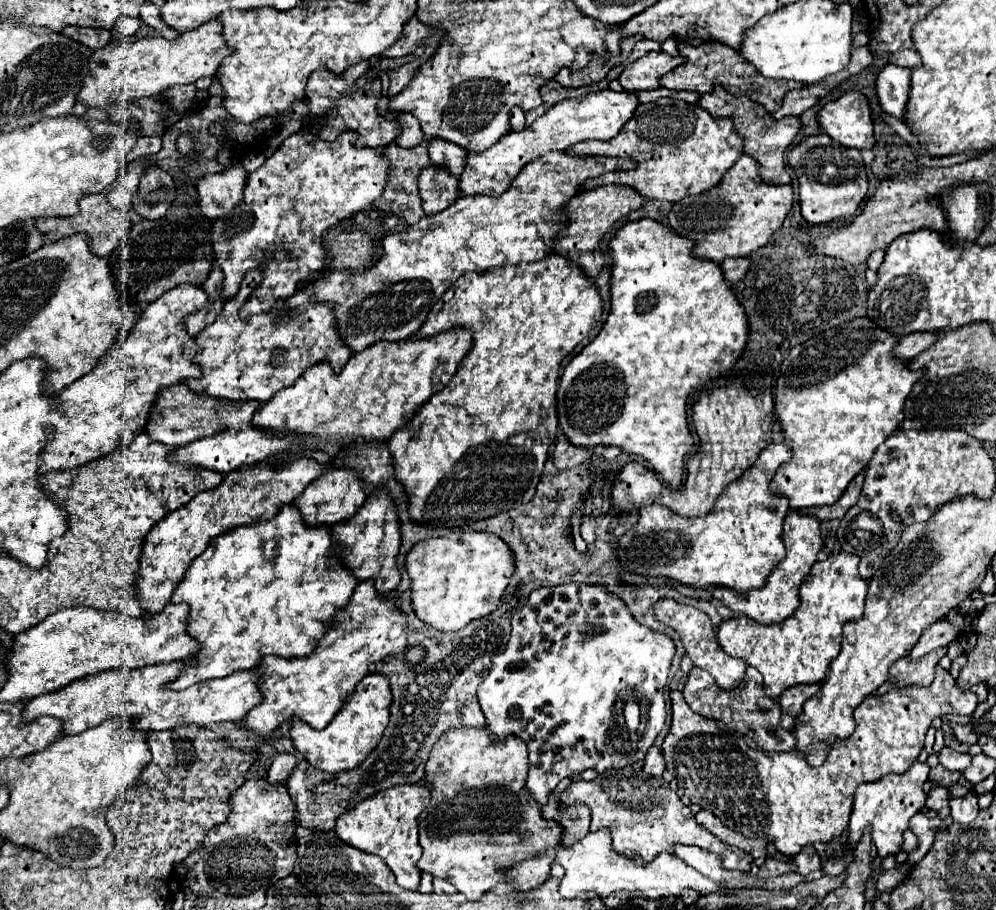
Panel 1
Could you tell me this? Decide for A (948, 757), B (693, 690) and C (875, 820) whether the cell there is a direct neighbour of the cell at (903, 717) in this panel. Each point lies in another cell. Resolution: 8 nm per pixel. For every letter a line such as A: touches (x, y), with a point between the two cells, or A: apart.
A: apart
B: touches (731, 730)
C: touches (868, 782)

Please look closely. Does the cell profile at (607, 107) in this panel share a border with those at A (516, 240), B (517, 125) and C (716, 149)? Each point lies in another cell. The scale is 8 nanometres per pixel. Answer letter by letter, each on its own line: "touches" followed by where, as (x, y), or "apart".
A: touches (514, 178)
B: touches (517, 131)
C: touches (607, 139)

